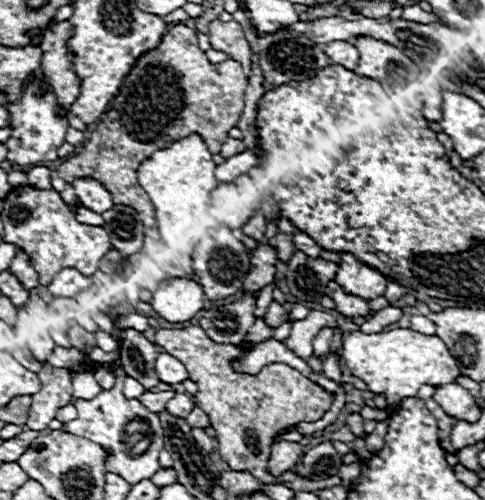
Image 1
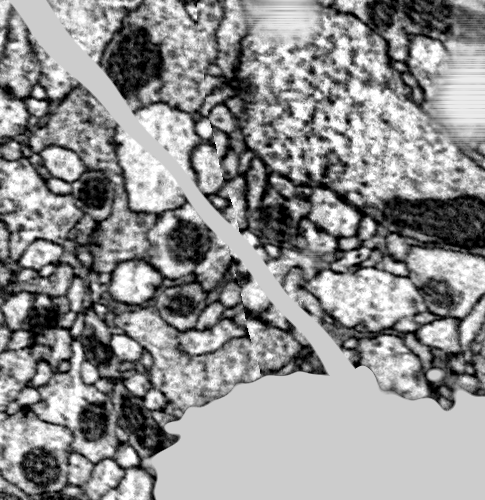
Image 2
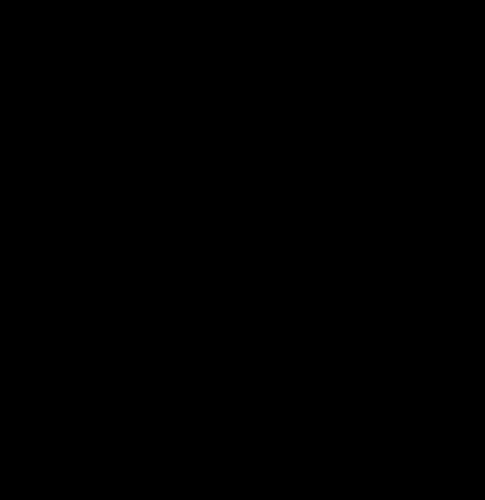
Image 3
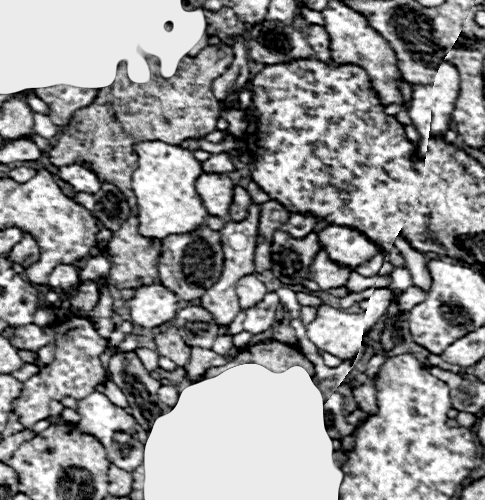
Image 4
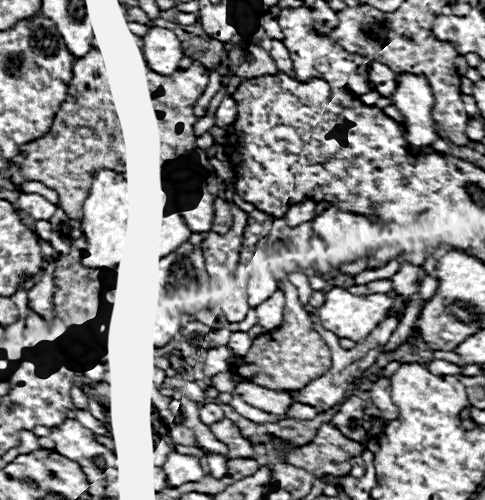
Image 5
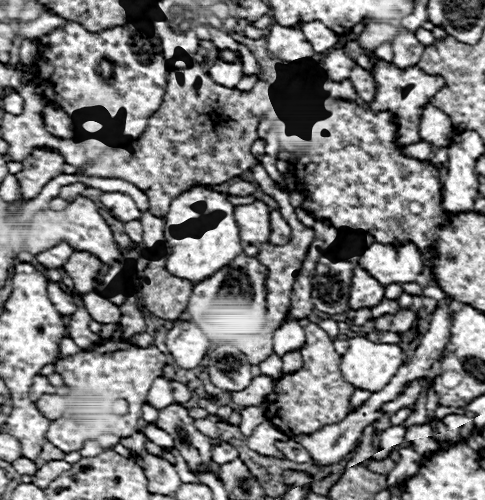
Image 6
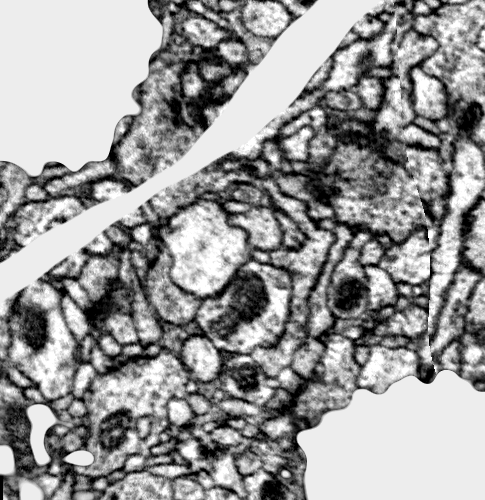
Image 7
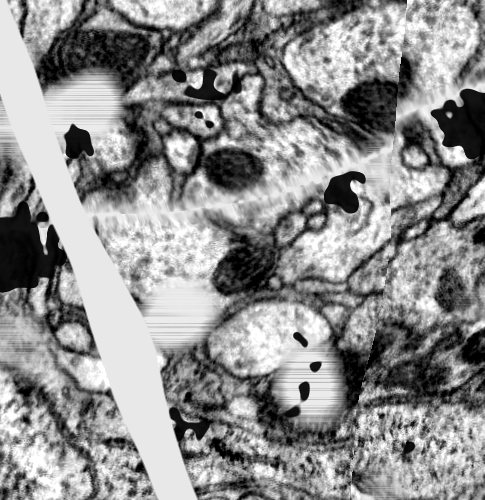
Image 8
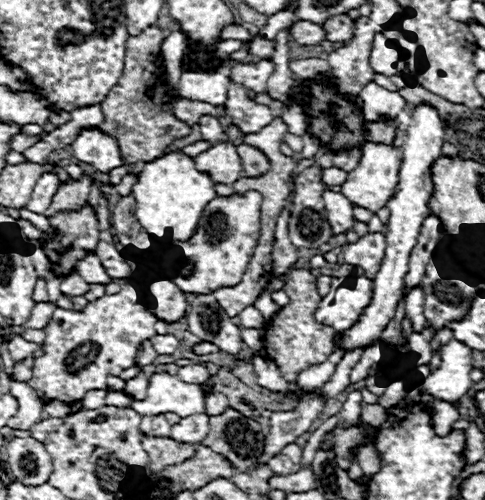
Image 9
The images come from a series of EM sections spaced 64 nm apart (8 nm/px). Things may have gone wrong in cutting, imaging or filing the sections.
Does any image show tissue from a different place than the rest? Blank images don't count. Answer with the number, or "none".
8

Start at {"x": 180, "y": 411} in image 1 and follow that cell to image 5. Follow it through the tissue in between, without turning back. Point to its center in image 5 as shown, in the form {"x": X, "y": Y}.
{"x": 196, "y": 393}

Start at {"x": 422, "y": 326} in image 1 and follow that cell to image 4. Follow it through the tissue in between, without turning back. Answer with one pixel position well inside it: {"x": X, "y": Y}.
{"x": 413, "y": 297}

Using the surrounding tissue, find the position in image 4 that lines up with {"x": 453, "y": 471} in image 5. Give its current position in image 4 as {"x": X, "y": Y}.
{"x": 430, "y": 472}

